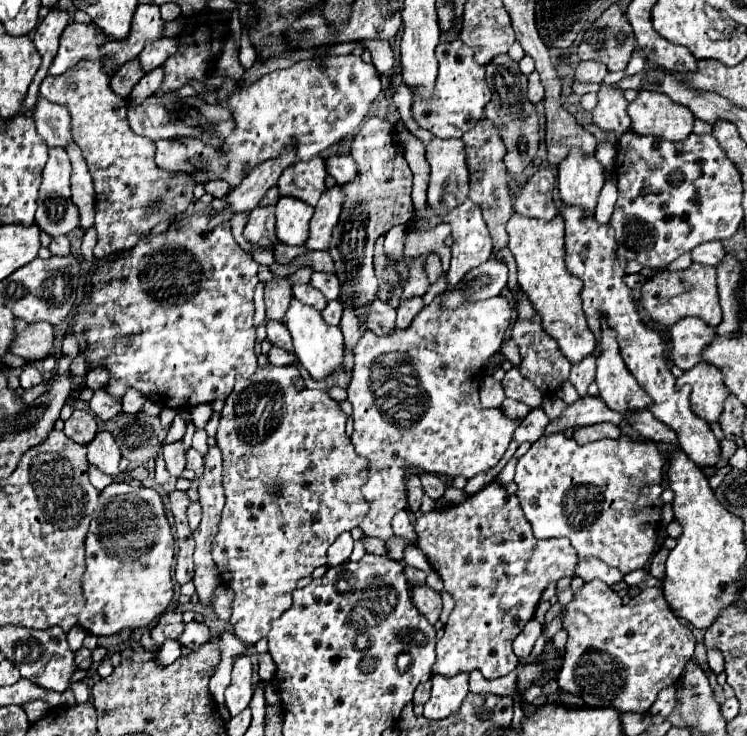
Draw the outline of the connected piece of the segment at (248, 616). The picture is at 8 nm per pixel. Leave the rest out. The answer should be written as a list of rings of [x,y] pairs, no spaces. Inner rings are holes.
[[[266,365],[266,367],[258,367],[256,373],[248,379],[236,379],[234,391],[230,393],[230,397],[224,401],[224,409],[220,413],[220,425],[216,431],[216,445],[222,451],[224,457],[224,493],[226,493],[226,505],[222,511],[222,519],[218,525],[218,533],[212,541],[212,557],[218,565],[218,569],[222,571],[222,581],[234,589],[236,597],[234,597],[234,605],[232,605],[232,627],[234,627],[234,635],[250,645],[254,645],[256,641],[264,639],[270,631],[270,623],[274,619],[278,619],[290,605],[292,605],[292,591],[296,589],[296,583],[302,577],[312,575],[312,571],[316,567],[326,565],[326,551],[328,547],[336,541],[336,537],[344,531],[352,531],[360,519],[364,519],[368,503],[362,497],[362,485],[368,481],[368,461],[360,455],[356,455],[350,437],[344,433],[346,429],[346,413],[340,409],[340,403],[334,401],[326,391],[312,391],[306,387],[298,367],[294,365],[286,365],[286,367],[276,367],[276,365]]]

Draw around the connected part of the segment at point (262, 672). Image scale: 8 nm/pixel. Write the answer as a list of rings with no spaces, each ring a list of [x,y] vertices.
[[[268,653],[260,655],[258,659],[258,675],[262,681],[272,681],[272,675],[274,675],[274,661],[270,659]]]

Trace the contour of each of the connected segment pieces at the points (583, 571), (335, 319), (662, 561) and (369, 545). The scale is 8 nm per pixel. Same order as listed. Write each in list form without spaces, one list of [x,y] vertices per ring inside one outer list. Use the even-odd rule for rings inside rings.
[[[590,557],[590,559],[578,559],[576,565],[576,575],[582,577],[584,581],[592,581],[592,579],[600,579],[608,585],[622,581],[622,573],[614,571],[612,567],[608,567],[606,563],[602,563],[598,557]]]
[[[330,301],[328,307],[322,311],[322,317],[328,325],[340,325],[340,317],[342,317],[340,301]]]
[[[662,547],[656,555],[654,555],[654,559],[650,561],[650,575],[654,575],[656,579],[664,579],[664,573],[666,573],[666,559],[668,559],[668,553],[670,553],[670,549],[666,549],[666,547]]]
[[[366,537],[366,539],[364,539],[364,549],[370,551],[370,553],[382,553],[382,555],[386,555],[384,541],[378,539],[378,537]]]

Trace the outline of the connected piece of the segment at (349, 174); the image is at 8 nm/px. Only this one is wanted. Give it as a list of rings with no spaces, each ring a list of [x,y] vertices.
[[[330,155],[330,157],[326,157],[326,169],[338,181],[338,185],[348,183],[356,175],[354,159],[350,155]]]

